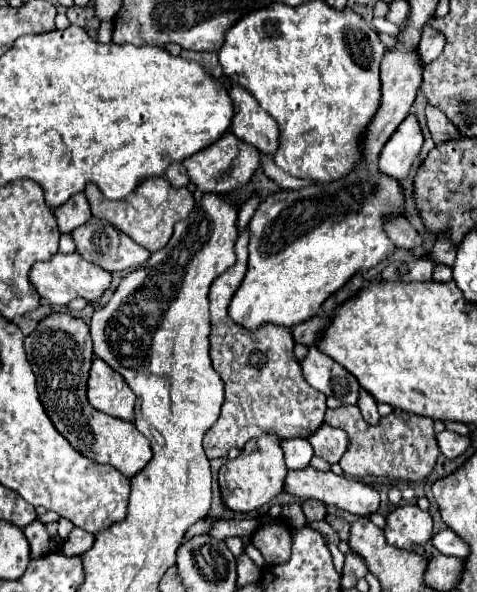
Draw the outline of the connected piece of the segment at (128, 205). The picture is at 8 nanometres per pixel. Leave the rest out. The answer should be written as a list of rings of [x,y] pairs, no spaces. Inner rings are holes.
[[[153,176],[151,180],[143,180],[129,196],[121,200],[107,200],[95,184],[85,186],[85,196],[91,204],[91,212],[95,218],[109,220],[115,228],[131,236],[137,244],[141,244],[149,252],[161,250],[173,234],[175,222],[185,220],[189,212],[195,208],[193,194],[187,188],[173,188],[165,180],[165,176]]]

